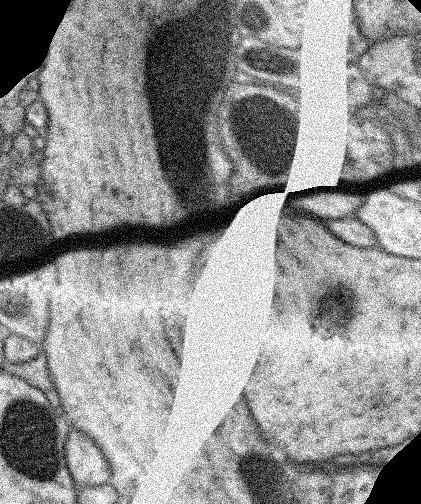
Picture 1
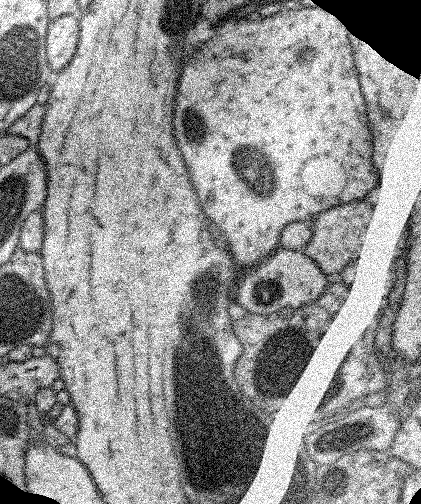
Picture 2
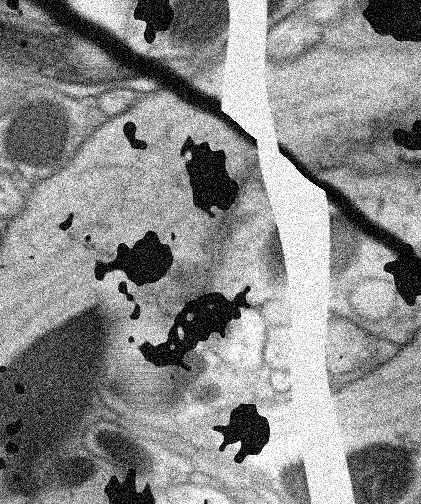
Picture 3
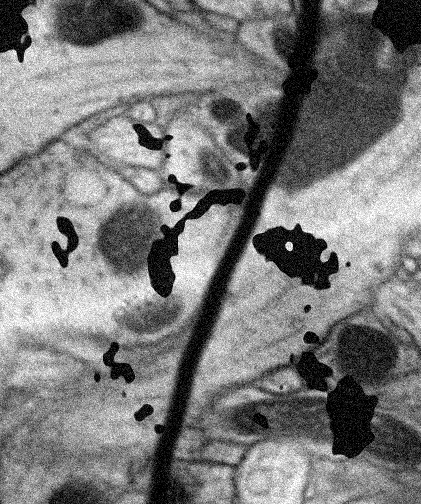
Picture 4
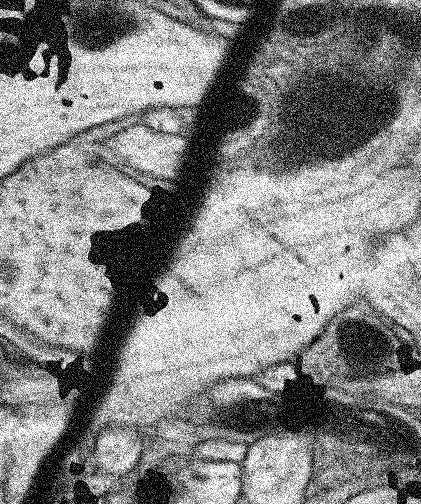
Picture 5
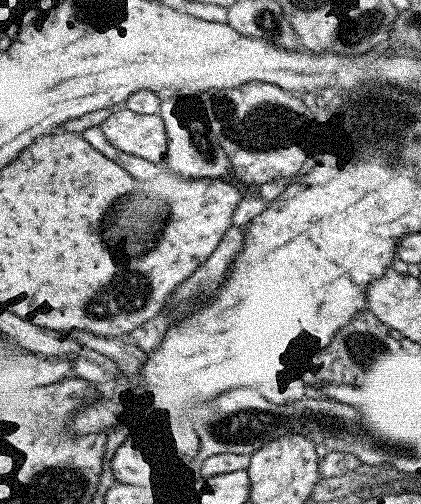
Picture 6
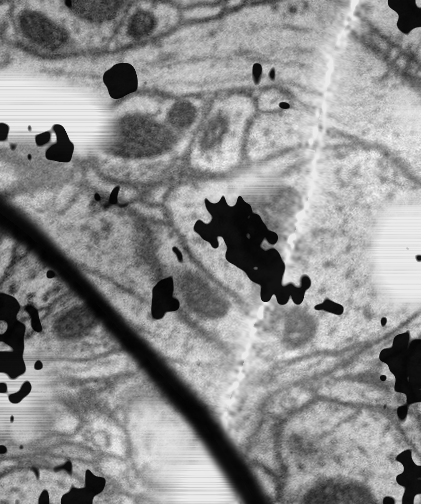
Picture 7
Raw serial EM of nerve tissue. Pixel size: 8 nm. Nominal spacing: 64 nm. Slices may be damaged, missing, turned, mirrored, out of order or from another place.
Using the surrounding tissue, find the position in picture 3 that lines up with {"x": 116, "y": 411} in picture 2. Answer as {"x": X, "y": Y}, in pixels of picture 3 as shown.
{"x": 12, "y": 287}

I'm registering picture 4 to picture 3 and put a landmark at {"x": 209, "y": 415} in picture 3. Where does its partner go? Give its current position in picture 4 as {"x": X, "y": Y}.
{"x": 222, "y": 86}

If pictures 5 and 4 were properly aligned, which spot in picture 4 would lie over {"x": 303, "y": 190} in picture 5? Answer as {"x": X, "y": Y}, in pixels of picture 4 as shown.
{"x": 313, "y": 199}

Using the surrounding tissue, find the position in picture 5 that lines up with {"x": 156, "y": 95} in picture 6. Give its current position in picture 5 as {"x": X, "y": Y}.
{"x": 177, "y": 112}

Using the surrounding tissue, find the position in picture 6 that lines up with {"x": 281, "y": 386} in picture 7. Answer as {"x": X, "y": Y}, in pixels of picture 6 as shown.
{"x": 113, "y": 357}

